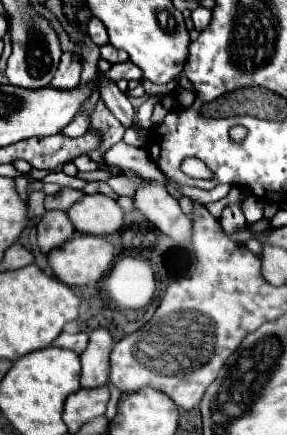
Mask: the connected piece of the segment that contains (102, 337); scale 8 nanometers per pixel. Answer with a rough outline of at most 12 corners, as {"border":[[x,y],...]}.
{"border":[[95,328],[81,354],[81,386],[107,384],[113,338]]}

